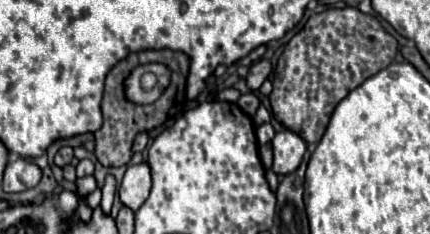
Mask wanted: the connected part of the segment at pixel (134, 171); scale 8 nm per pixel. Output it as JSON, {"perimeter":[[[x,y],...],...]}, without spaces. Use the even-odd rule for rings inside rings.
{"perimeter":[[[145,161],[139,165],[129,165],[125,171],[125,177],[123,177],[123,183],[119,187],[119,197],[121,197],[123,205],[137,211],[149,197],[149,191],[151,191],[149,165]]]}

